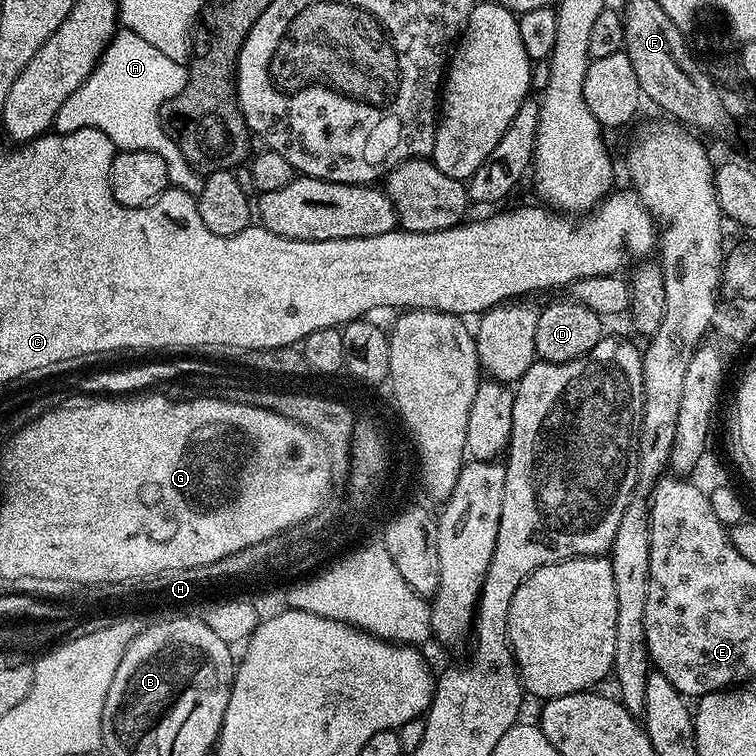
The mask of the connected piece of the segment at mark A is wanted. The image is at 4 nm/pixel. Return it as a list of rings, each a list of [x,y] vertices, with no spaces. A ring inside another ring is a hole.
[[[117,31],[101,54],[96,68],[58,110],[55,131],[77,132],[93,128],[102,130],[102,134],[106,134],[117,149],[126,152],[150,150],[166,162],[169,185],[195,194],[200,190],[201,173],[188,165],[182,150],[178,150],[176,143],[163,130],[158,131],[161,106],[167,100],[173,100],[187,81],[188,69],[184,64],[174,62],[174,58],[166,58],[162,50],[150,46],[150,42],[146,42],[146,38],[138,38],[138,34]]]

